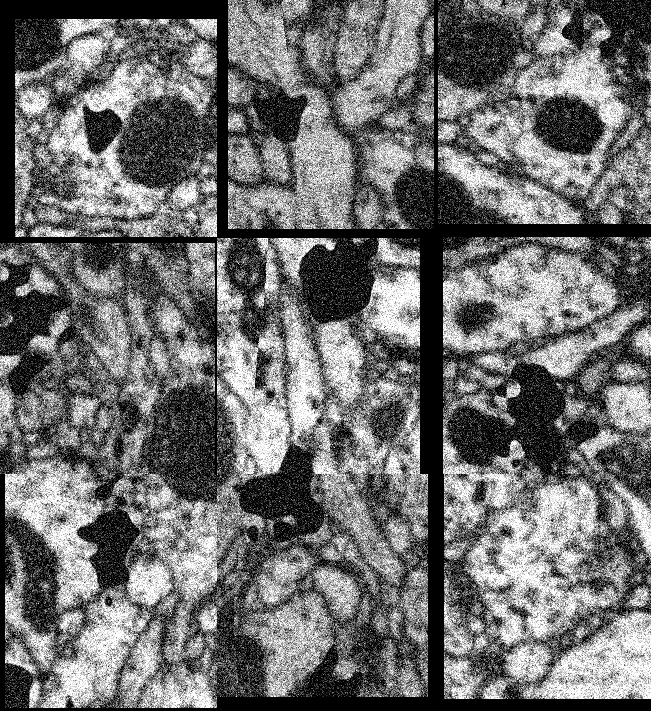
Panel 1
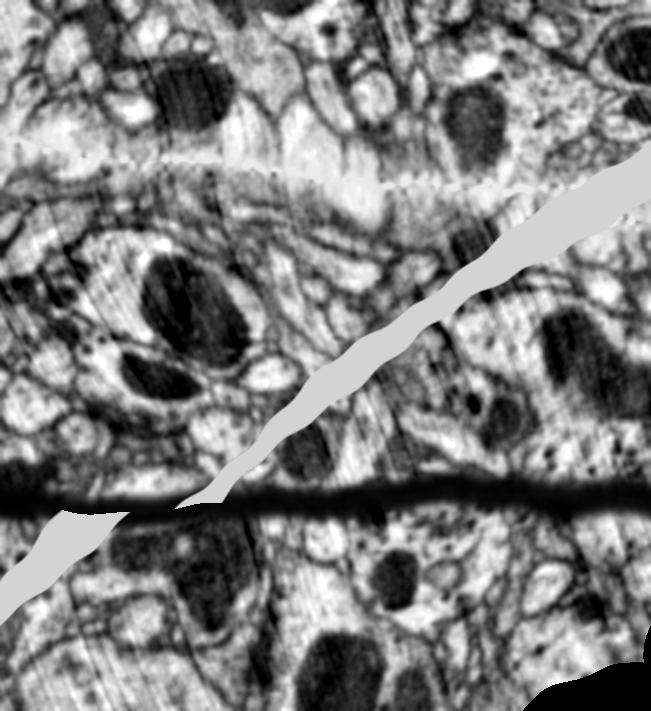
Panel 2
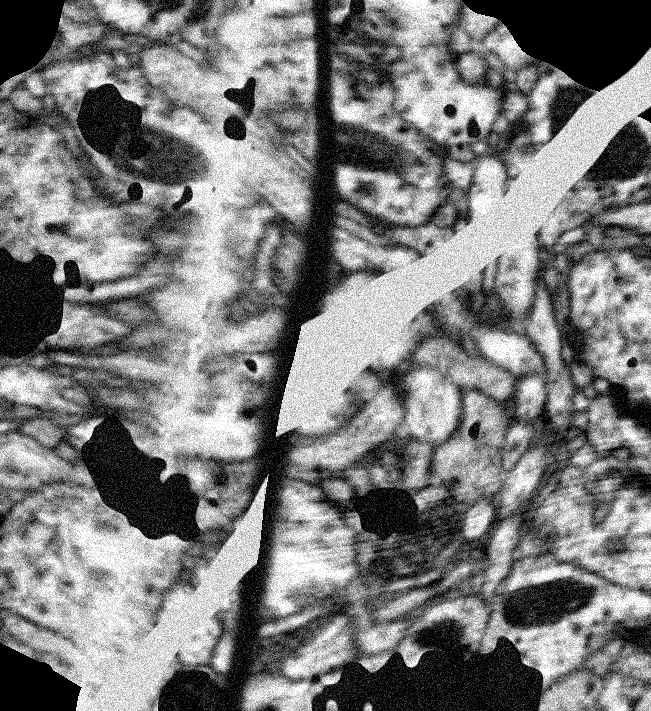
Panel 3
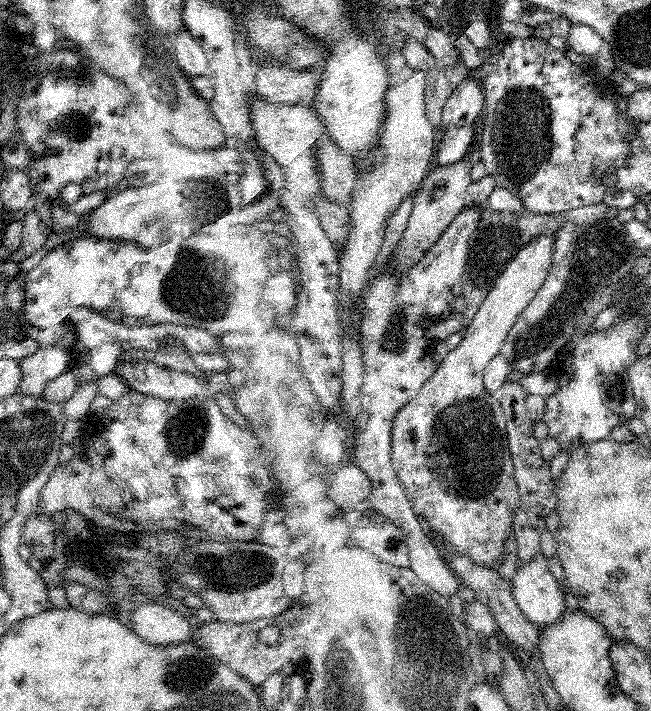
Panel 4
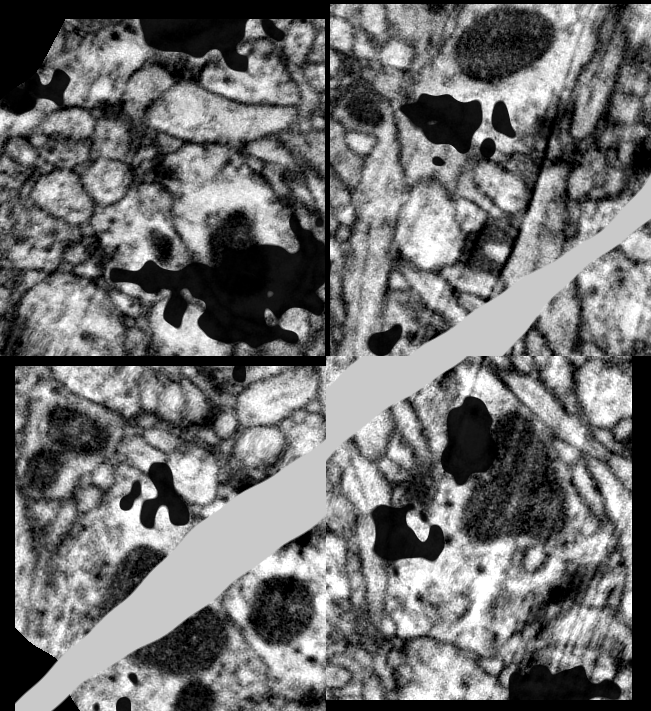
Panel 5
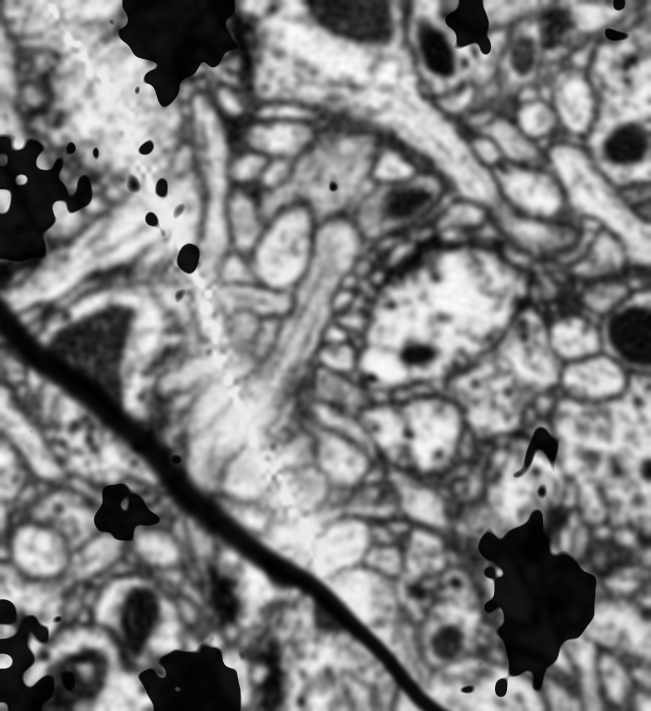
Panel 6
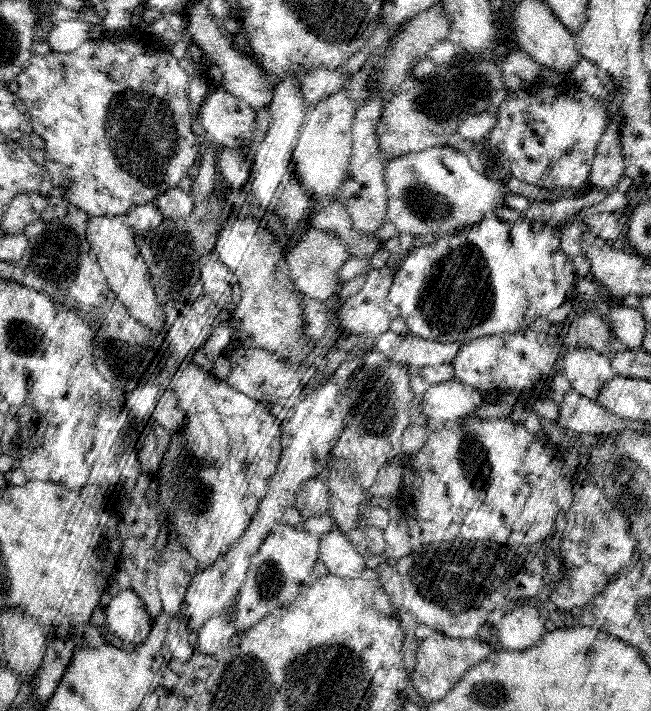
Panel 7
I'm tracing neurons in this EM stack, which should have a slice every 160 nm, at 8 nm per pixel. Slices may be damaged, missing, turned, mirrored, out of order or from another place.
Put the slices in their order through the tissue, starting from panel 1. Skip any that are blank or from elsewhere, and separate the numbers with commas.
1, 4, 7, 2, 5, 6, 3

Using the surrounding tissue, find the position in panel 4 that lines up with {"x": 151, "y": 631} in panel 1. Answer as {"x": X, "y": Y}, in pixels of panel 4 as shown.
{"x": 533, "y": 646}

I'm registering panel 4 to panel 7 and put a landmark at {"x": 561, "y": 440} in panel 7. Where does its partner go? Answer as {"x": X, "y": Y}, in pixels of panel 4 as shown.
{"x": 78, "y": 419}

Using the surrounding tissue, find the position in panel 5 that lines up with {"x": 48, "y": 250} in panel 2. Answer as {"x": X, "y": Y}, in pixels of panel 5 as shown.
{"x": 169, "y": 122}

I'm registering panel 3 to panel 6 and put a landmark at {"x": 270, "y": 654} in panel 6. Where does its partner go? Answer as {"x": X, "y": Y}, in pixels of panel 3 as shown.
{"x": 71, "y": 98}

